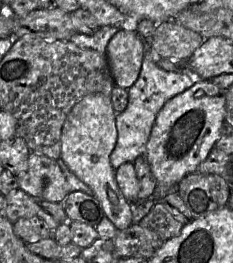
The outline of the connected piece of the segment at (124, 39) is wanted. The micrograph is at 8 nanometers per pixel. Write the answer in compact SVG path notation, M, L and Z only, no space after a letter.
M122 26L111 38L106 58L115 85L128 89L137 80L146 52L146 41L135 31Z

